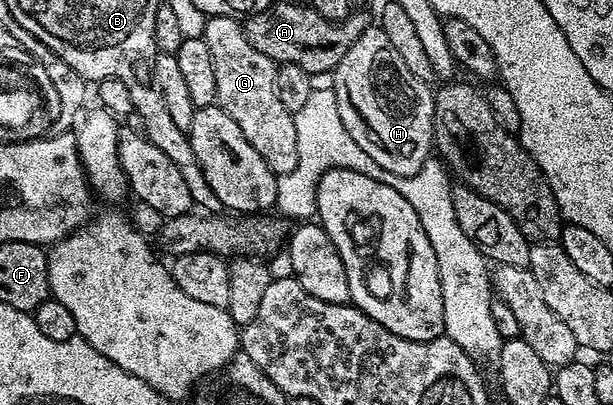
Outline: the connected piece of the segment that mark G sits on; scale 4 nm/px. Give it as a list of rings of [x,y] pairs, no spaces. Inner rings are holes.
[[[210,16],[205,21],[207,50],[211,53],[211,63],[215,66],[215,90],[217,104],[243,130],[243,138],[255,146],[259,158],[276,176],[290,174],[298,165],[298,139],[295,132],[294,113],[279,102],[275,90],[277,65],[267,54],[255,50],[247,42],[242,21],[236,16]]]

